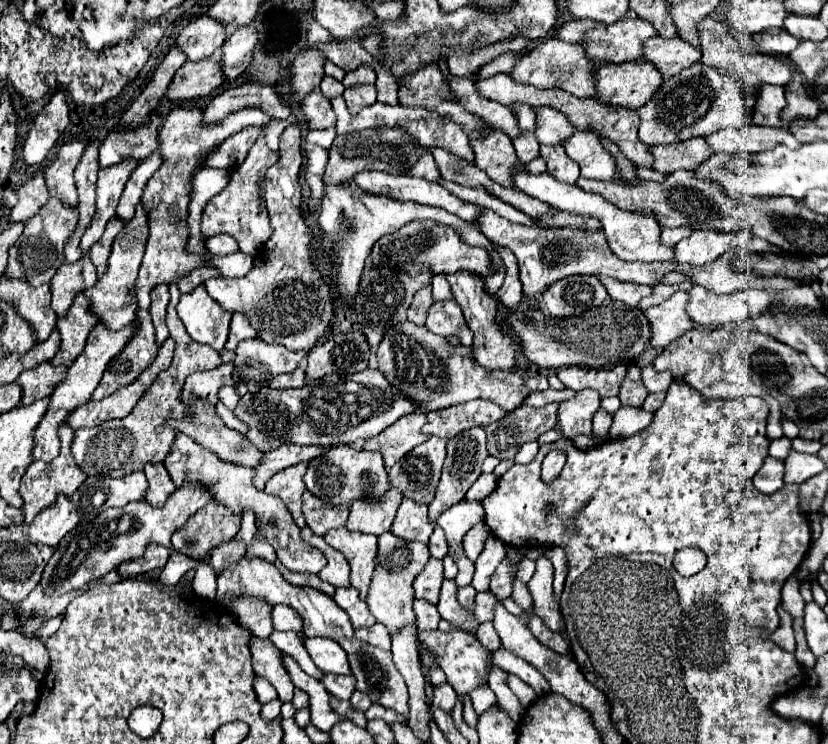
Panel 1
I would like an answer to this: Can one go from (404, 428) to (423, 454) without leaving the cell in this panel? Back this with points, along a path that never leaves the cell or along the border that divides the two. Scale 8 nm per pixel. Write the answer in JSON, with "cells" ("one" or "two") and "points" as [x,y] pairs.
{"cells":"two","points":[[388,469],[391,469],[399,460],[402,460],[403,456],[406,456],[415,446],[426,442],[430,436]]}

